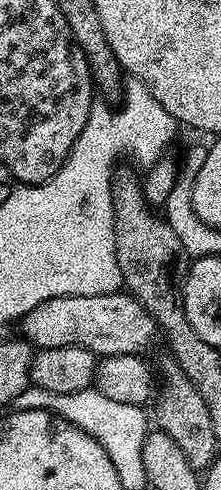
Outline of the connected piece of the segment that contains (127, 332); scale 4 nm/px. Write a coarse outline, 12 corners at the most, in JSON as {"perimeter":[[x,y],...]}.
{"perimeter":[[122,290],[53,297],[21,320],[32,348],[142,356],[153,317]]}

